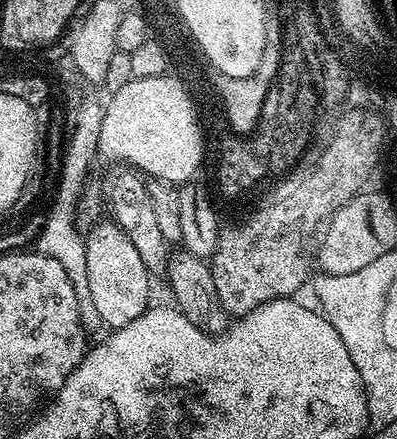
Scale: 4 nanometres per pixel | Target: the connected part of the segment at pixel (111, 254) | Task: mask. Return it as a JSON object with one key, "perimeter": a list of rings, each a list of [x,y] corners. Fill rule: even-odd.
{"perimeter":[[[104,219],[84,238],[87,255],[87,287],[91,291],[91,303],[95,303],[95,311],[99,311],[102,326],[110,330],[127,327],[127,323],[135,323],[139,315],[150,308],[149,281],[151,275],[147,267],[143,267],[143,259],[139,259],[139,251],[135,251],[131,239],[111,219]]]}

